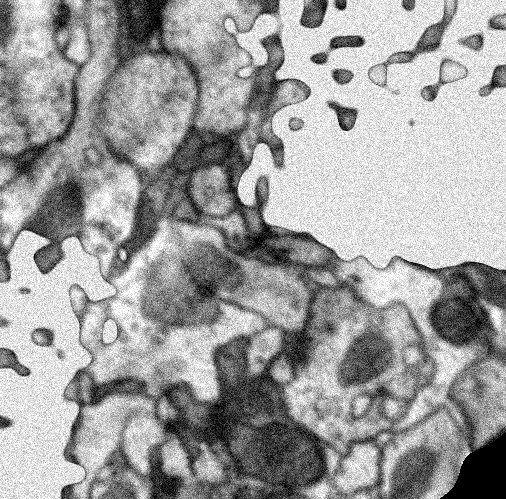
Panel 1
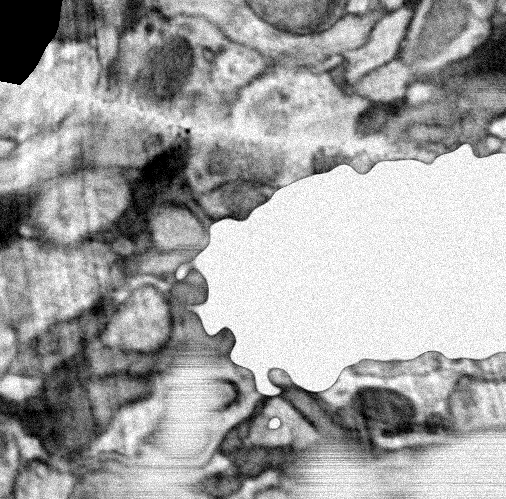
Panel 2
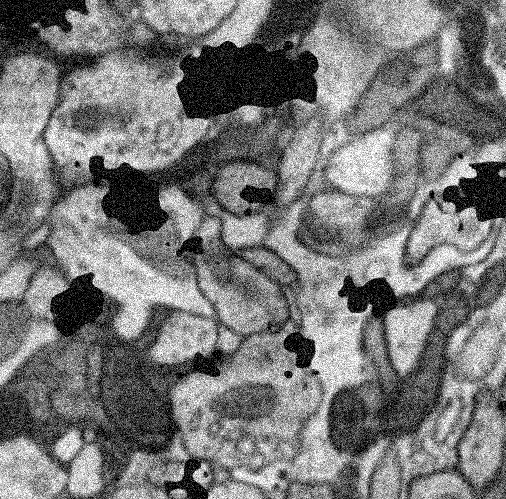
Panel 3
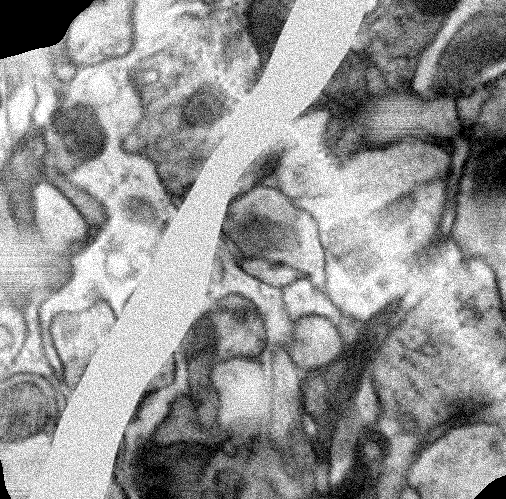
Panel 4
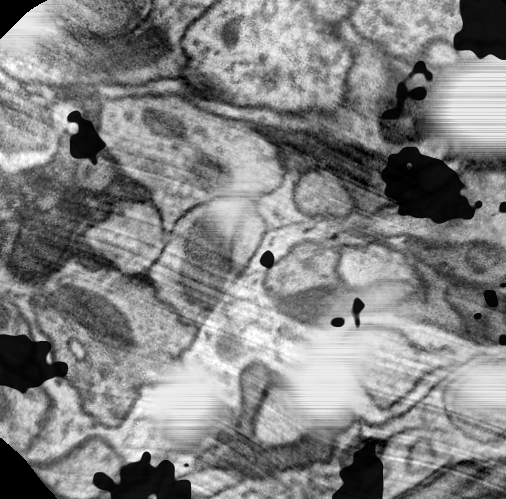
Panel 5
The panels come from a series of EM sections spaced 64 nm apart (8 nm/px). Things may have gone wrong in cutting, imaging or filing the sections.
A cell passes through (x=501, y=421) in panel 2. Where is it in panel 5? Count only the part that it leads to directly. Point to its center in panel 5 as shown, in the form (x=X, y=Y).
(x=84, y=474)

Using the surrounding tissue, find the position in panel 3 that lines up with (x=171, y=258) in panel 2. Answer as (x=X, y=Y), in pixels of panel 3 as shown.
(x=287, y=190)

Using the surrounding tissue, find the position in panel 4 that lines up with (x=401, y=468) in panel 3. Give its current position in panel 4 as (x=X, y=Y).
(x=5, y=116)

